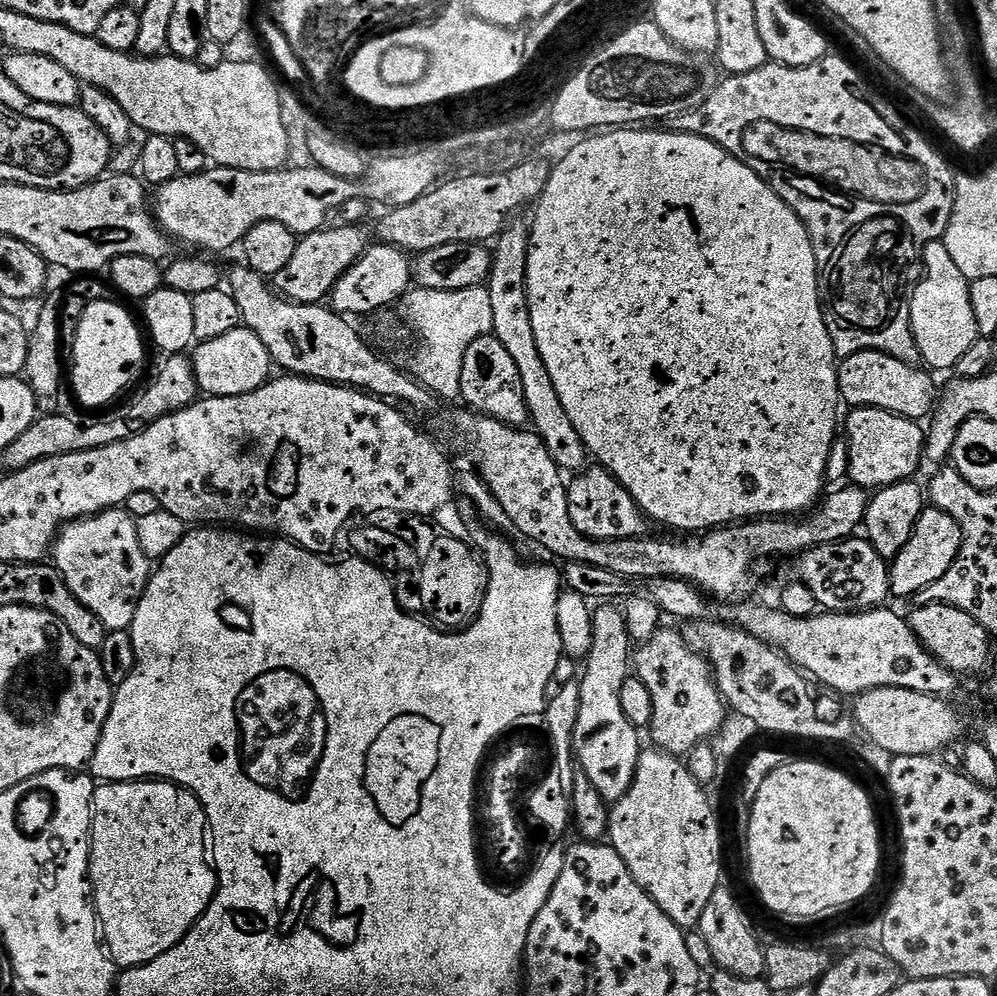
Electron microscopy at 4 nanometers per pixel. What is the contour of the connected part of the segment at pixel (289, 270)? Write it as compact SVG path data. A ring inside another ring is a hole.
M325 226L319 232L308 232L296 241L294 258L278 270L274 277L274 287L281 296L292 300L295 304L318 304L327 301L332 294L332 287L358 262L358 258L369 247L370 240L364 237L363 227Z

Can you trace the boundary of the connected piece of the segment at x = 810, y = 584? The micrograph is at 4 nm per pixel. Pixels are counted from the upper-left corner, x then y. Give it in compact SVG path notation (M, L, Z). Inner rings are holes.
M867 538L835 540L833 544L819 544L799 553L799 583L814 594L817 605L824 612L865 612L889 603L892 596L892 573L889 561L874 550Z

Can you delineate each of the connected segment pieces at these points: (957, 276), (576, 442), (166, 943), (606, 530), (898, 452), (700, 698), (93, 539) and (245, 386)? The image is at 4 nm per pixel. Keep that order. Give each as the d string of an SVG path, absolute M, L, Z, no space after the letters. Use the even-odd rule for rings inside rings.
M942 242L927 244L922 248L923 276L913 292L910 306L912 333L917 340L921 361L929 369L955 369L958 358L964 354L978 339L974 306L970 302L970 281L954 266L950 250Z
M513 219L505 227L504 231L496 237L494 247L491 249L492 269L489 271L486 287L490 294L490 304L494 315L492 334L496 337L496 340L502 342L502 346L506 347L506 350L510 353L510 358L513 358L514 364L518 367L519 377L522 380L523 396L526 398L529 421L536 434L542 438L543 444L550 451L550 456L554 458L556 464L563 471L578 472L587 465L588 451L581 440L581 436L573 428L570 416L566 414L565 407L562 406L561 399L558 398L557 390L554 389L554 382L551 381L549 371L546 370L545 362L542 361L541 354L538 352L537 339L534 338L533 323L530 320L528 287L526 286L526 258L528 257L530 228L525 221L523 224L519 219Z
M149 778L147 780L129 780L127 782L104 782L96 787L92 795L92 834L90 837L90 855L88 857L88 874L90 877L90 891L92 893L99 931L102 933L106 951L112 957L117 969L127 970L141 968L146 962L154 962L158 954L166 954L192 927L198 918L210 906L216 896L216 874L210 863L210 852L206 847L206 833L208 832L208 819L204 808L198 798L188 789L173 784L167 780Z
M588 466L573 475L567 485L570 522L578 526L583 536L591 540L625 540L649 535L649 517L641 512L635 498L617 482L616 477L603 466Z
M854 408L847 414L847 479L855 487L879 490L917 475L915 472L925 459L926 435L925 429L917 421L907 420L881 408Z
M664 626L649 640L643 641L634 652L634 672L650 692L650 701L653 702L653 716L650 725L651 743L661 752L683 757L700 744L711 741L723 726L726 717L726 703L716 686L713 666L699 651L692 649L684 641L679 631L675 632L674 629Z
M123 507L73 520L61 527L50 552L74 598L94 610L109 632L131 629L138 602L148 585L150 561L138 542L136 522L137 517Z
M243 326L230 330L230 334L222 334L222 338L199 341L190 359L194 366L197 389L205 397L250 394L268 383L274 372L270 354L266 346L262 346L262 338Z

